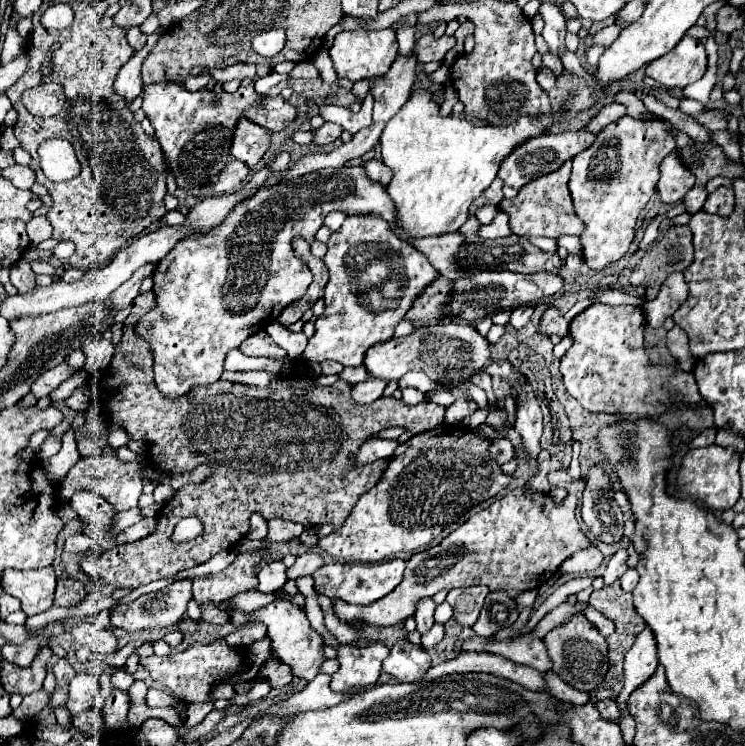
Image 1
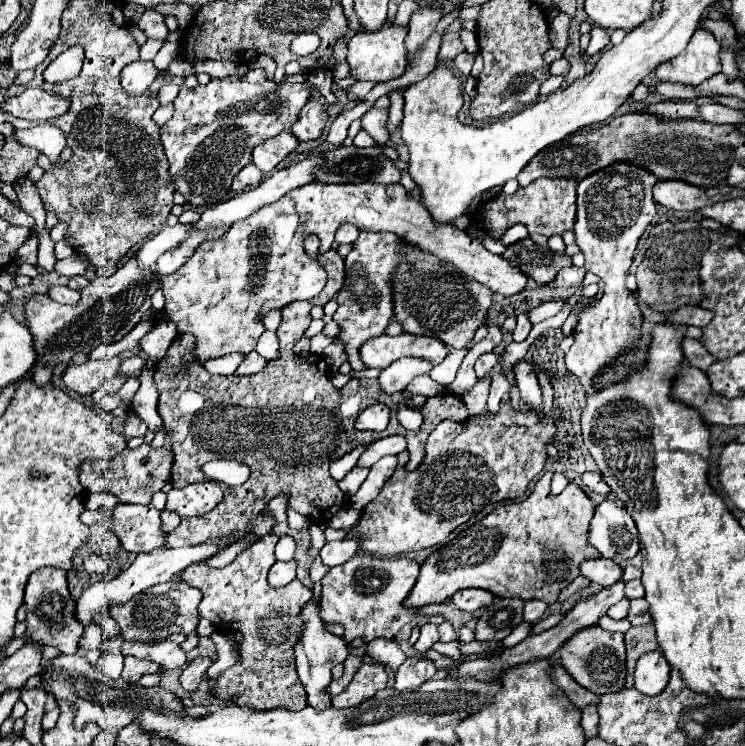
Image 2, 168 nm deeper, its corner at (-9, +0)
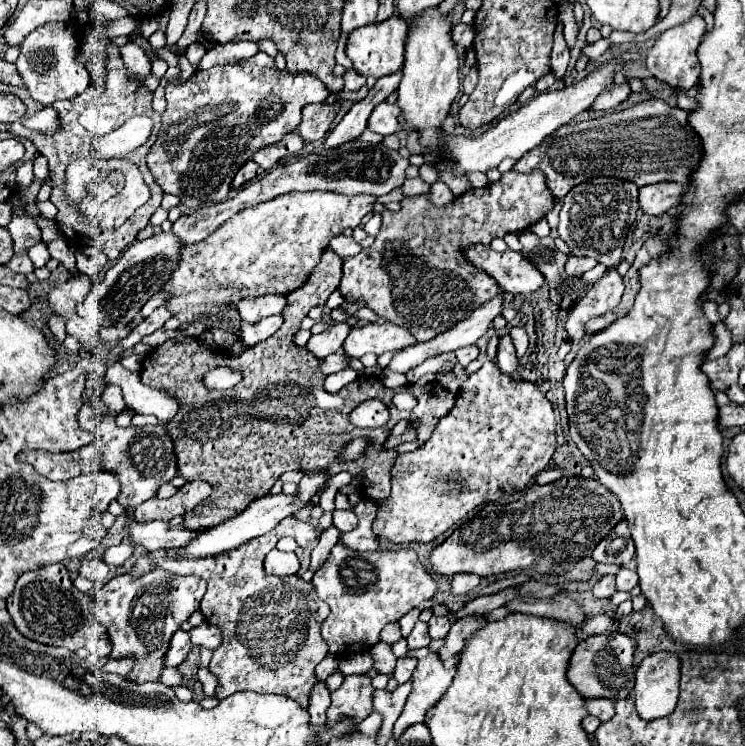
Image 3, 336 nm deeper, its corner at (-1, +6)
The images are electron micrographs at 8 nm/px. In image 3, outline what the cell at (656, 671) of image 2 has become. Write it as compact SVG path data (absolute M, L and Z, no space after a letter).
M655 652L635 672L635 706L641 718L663 718L675 710L679 696L679 656Z

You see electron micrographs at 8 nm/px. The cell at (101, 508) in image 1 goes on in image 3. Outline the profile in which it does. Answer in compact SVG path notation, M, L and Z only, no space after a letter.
M125 510L127 514L127 534L133 544L139 544L141 548L153 552L163 548L177 548L187 544L191 536L195 536L195 530L187 530L183 526L169 526L161 520L151 522L137 522L131 510Z

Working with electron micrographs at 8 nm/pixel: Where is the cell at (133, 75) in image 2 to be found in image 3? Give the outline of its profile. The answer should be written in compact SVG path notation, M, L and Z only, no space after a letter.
M129 42L127 46L123 46L121 48L121 58L125 62L127 72L135 80L139 80L139 82L145 82L147 80L147 76L151 74L151 60L145 56L145 52L137 44Z

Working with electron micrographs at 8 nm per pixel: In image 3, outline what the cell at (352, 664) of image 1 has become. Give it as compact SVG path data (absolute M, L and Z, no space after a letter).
M369 674L345 676L341 688L331 692L331 706L327 710L327 720L337 720L339 716L351 716L361 722L369 716L373 708L373 684Z

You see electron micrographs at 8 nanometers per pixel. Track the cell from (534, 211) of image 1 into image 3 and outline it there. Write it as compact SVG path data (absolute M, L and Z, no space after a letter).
M533 170L529 174L507 172L501 180L483 188L471 188L453 204L437 208L429 202L429 194L409 196L401 202L399 212L383 212L383 224L375 242L361 250L357 256L343 260L343 278L339 290L345 298L367 300L367 306L381 318L407 328L419 342L427 342L447 328L453 328L459 320L469 316L475 308L499 294L499 286L491 282L491 276L471 266L465 258L459 258L459 248L469 244L489 244L493 238L503 238L507 232L521 232L547 216L555 206L555 198L547 188L545 174Z

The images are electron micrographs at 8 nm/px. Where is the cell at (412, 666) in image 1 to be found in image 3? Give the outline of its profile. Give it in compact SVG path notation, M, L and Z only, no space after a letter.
M405 656L405 658L399 658L397 660L397 666L395 666L395 674L393 676L395 676L395 680L399 684L403 684L403 682L407 682L411 678L413 670L415 670L415 658Z

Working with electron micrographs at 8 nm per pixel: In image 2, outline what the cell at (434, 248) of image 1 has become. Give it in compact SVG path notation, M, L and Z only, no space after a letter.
M311 182L259 208L249 218L235 222L223 238L203 242L175 274L161 278L165 316L179 324L179 332L197 338L197 358L201 364L207 358L233 352L249 354L265 330L257 320L259 314L283 308L295 300L311 300L325 288L327 272L305 252L305 236L315 234L320 242L319 252L323 254L331 249L337 228L345 222L365 232L393 232L421 250L457 266L463 274L505 298L523 292L529 284L527 274L503 256L491 254L479 240L465 234L465 230L435 222L419 200L409 198L407 190L399 184Z

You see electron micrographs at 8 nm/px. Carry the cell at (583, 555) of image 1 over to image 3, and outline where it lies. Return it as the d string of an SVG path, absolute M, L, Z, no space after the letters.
M603 576L599 582L595 582L595 586L593 586L593 594L597 596L597 598L603 598L603 600L607 600L613 592L615 592L617 588L615 588L615 576Z

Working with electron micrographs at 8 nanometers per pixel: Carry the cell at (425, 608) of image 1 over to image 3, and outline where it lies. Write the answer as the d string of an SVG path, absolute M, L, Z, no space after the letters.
M417 620L415 628L407 636L409 650L413 650L413 648L425 648L425 646L429 646L429 642L431 642L431 638L429 638L429 632L427 632L427 624L421 622L421 620Z

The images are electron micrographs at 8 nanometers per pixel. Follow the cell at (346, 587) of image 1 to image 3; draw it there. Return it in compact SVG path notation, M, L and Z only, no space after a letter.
M341 544L333 546L329 558L325 564L313 574L313 586L317 596L329 604L331 614L321 626L321 636L329 644L331 654L349 654L359 650L369 650L379 642L379 632L389 622L399 622L411 608L417 608L425 600L429 600L435 590L437 582L433 576L425 570L425 566L419 562L417 554L411 548L399 548L399 550L375 550L375 552L355 552L349 548L343 548Z

